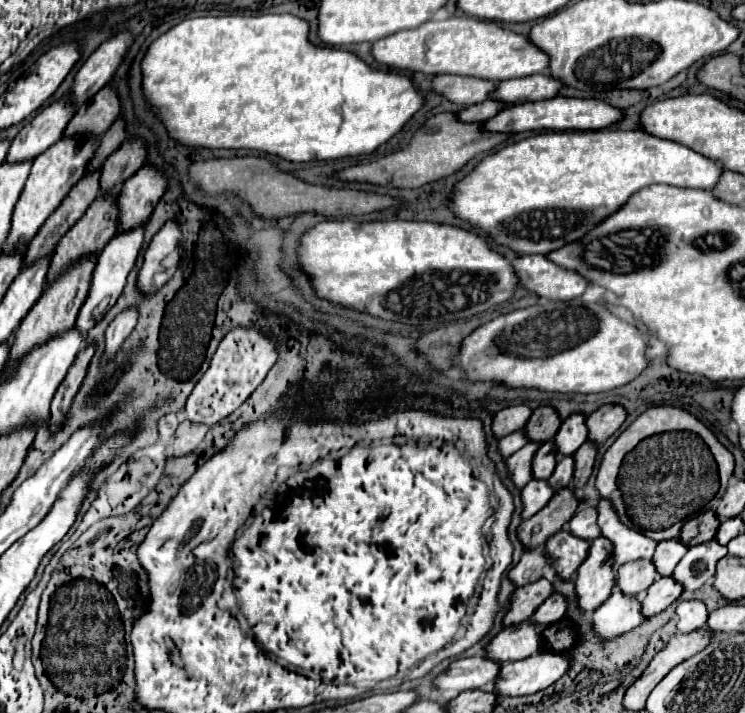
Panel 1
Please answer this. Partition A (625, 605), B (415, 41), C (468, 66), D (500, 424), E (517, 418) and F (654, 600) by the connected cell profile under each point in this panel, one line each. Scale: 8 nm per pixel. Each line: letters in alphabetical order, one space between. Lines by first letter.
A
B C
D E
F

